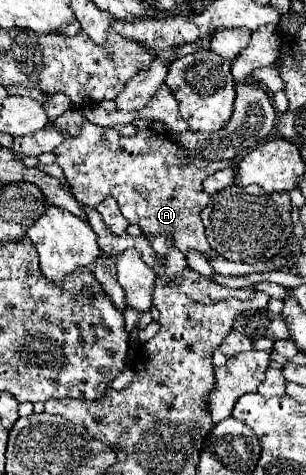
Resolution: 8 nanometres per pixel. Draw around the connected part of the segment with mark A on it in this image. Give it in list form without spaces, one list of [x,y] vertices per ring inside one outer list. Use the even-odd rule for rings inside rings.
[[[84,120],[80,134],[68,138],[54,154],[80,204],[94,208],[104,198],[112,196],[122,216],[130,224],[140,226],[144,236],[170,236],[174,246],[184,254],[196,250],[208,260],[218,256],[208,244],[200,220],[200,210],[210,200],[202,184],[210,174],[234,162],[208,162],[196,156],[182,156],[184,150],[180,150],[174,138],[156,134],[152,128],[138,130],[136,136],[120,136],[112,128],[96,126],[88,120]]]

